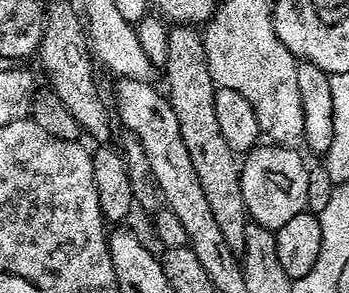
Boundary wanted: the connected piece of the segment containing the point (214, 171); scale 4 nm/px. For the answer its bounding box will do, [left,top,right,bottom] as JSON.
[165,24,248,252]

